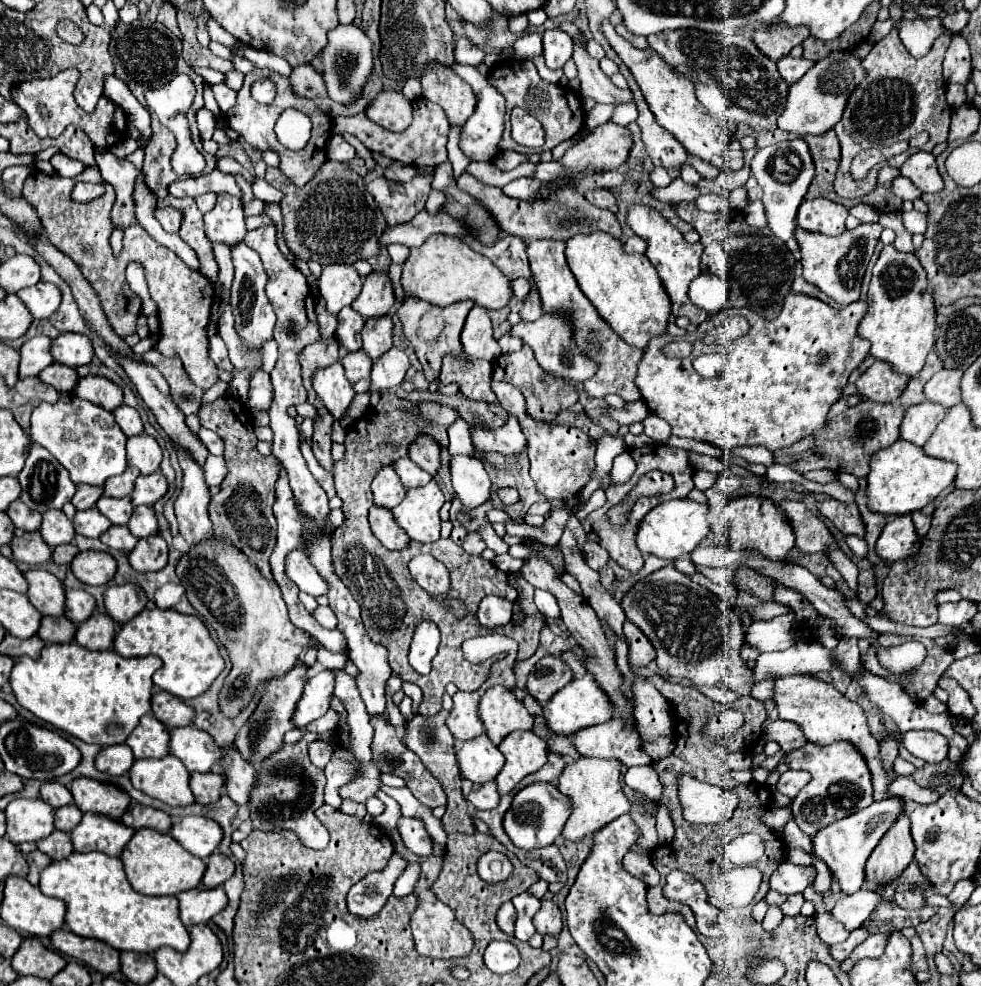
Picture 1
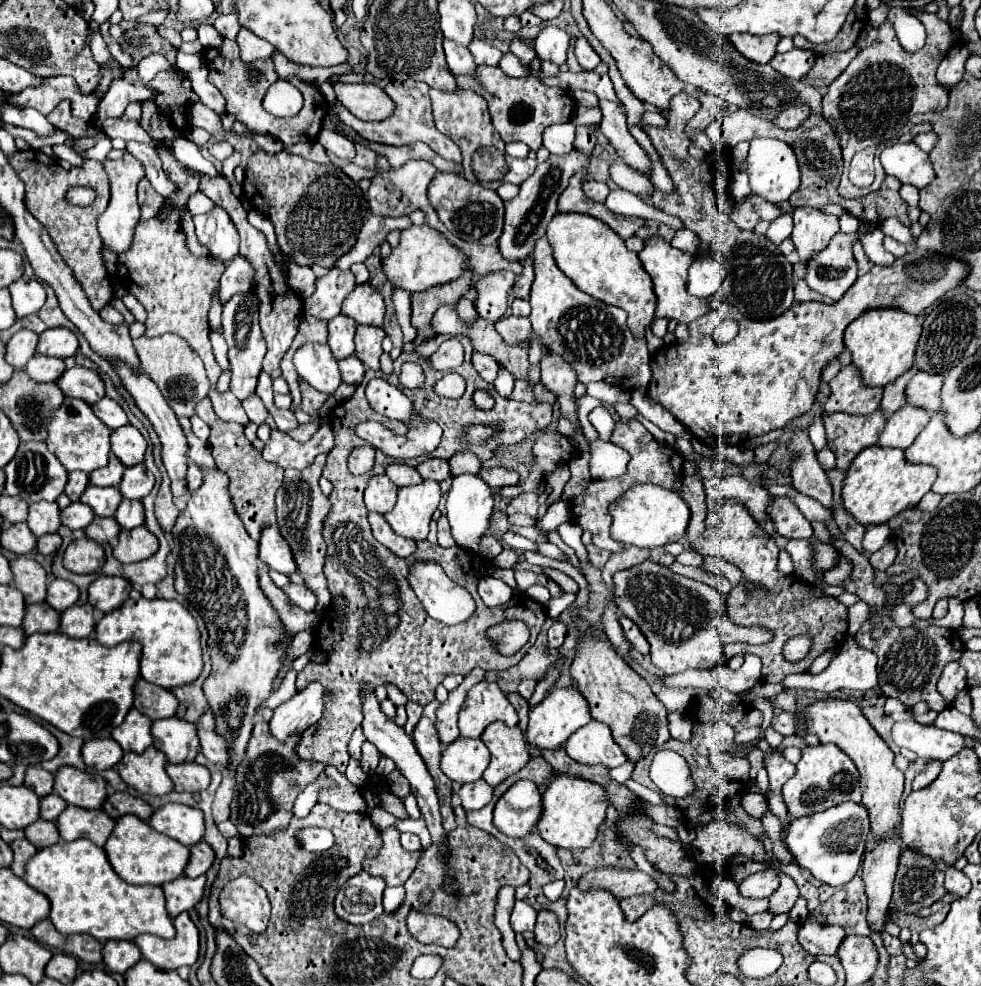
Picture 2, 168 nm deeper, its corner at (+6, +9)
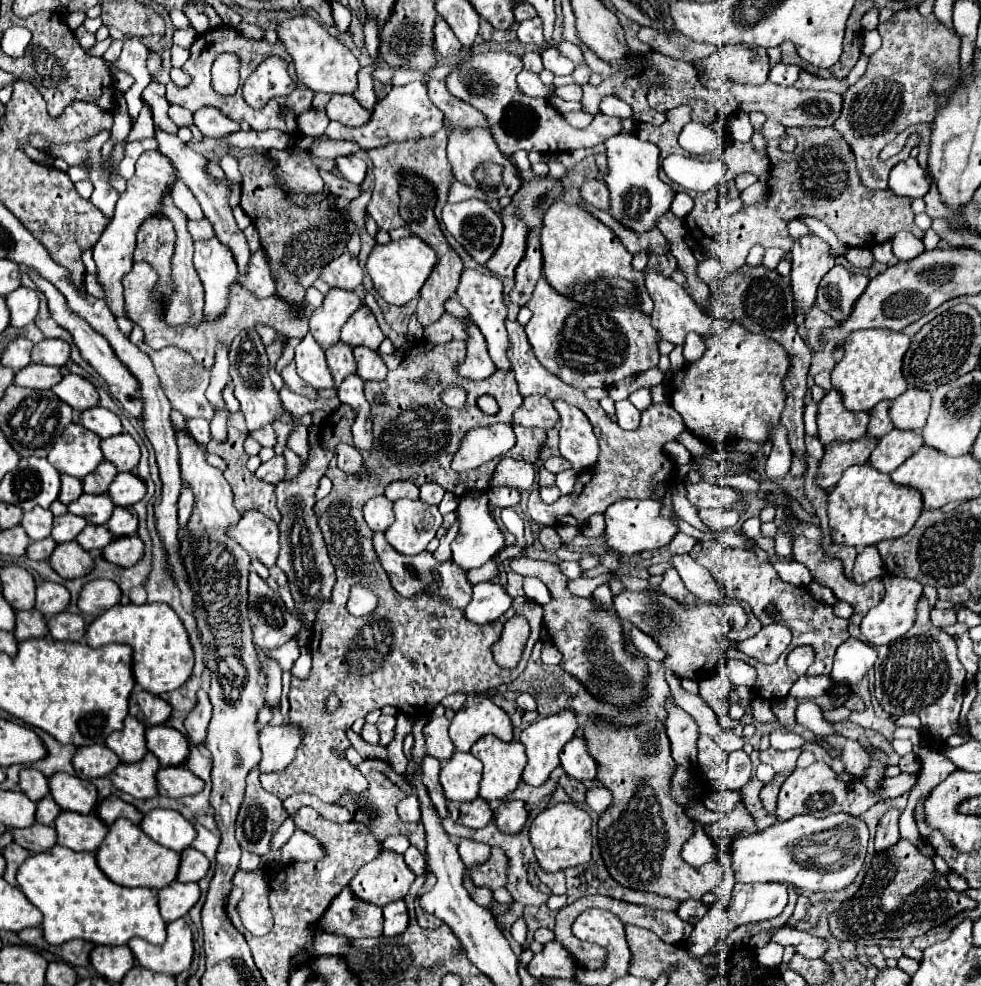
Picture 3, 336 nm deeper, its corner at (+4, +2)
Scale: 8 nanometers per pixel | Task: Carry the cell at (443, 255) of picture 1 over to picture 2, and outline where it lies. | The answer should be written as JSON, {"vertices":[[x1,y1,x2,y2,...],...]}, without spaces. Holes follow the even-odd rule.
{"vertices":[[427,224,401,230,399,244,391,248,391,254,387,258,381,260,381,268,387,280,395,288,401,288,407,292,419,292,437,284,445,284,461,276,463,270,469,270,465,256,455,246,451,246,437,230,429,228]]}

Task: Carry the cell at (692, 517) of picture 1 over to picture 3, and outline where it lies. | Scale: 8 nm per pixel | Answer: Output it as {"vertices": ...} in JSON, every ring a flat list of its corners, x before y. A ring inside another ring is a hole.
{"vertices":[[621,499,615,501,605,511,605,541,609,549,623,553,623,555,635,555,641,551,657,551,661,547,667,547,671,539,679,533,677,521,673,517,661,515,663,505,655,499]]}

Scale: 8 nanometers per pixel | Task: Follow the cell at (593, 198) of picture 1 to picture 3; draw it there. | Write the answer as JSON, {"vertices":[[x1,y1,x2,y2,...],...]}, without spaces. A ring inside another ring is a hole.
{"vertices":[[593,179,593,181,585,181,581,187,581,197,597,207,597,209,609,209,609,195,607,195,607,187,603,181]]}

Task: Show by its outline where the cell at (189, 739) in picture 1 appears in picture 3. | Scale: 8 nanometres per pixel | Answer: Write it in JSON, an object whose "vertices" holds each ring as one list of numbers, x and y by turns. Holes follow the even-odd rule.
{"vertices":[[155,725,147,729,147,749,159,759,161,767,183,765,189,757,189,741,183,733,167,725]]}

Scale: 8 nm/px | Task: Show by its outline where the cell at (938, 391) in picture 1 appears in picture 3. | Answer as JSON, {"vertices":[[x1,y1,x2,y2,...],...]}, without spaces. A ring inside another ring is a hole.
{"vertices":[[909,387,899,399,893,399,891,403,891,419,897,429,913,429,921,431,923,423,927,421,927,411,931,409,931,393,919,391,915,387]]}

